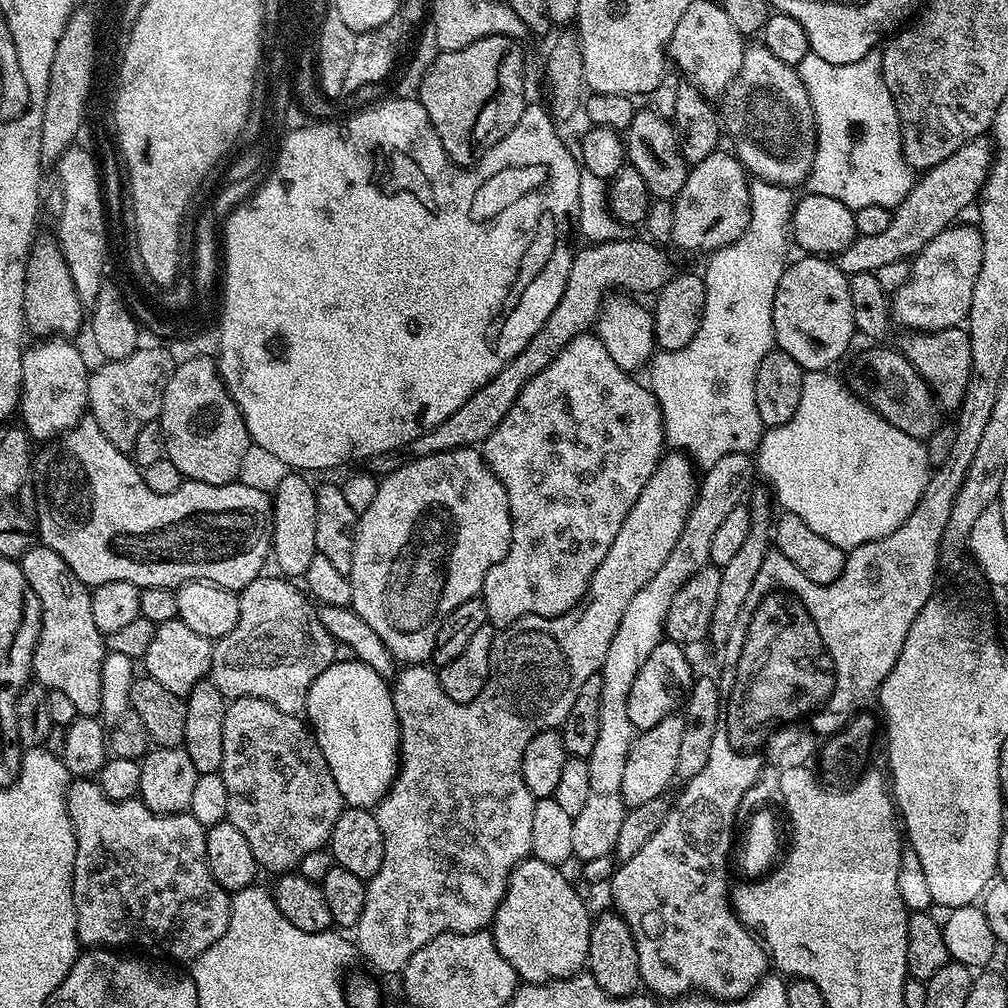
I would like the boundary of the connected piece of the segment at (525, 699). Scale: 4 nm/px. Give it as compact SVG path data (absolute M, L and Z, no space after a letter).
M675 450L661 455L660 461L656 463L656 468L650 474L650 478L642 490L642 494L638 494L638 502L634 502L634 506L630 506L630 514L626 514L626 518L622 522L622 530L618 530L618 538L614 538L610 550L606 550L606 558L602 558L598 570L594 570L592 581L588 584L584 599L575 608L571 608L569 612L564 612L560 616L523 616L521 620L501 627L496 633L490 650L488 681L484 687L484 692L478 694L478 698L474 698L474 702L459 704L446 698L435 667L413 664L401 667L397 671L391 689L392 705L396 711L396 721L400 727L400 767L396 770L396 781L392 784L391 790L385 794L383 800L374 809L378 830L382 830L382 842L384 843L382 870L378 870L378 874L374 874L374 878L367 881L366 906L362 910L362 918L354 929L354 935L356 935L354 944L359 955L361 952L378 971L399 973L406 961L414 954L414 950L426 946L426 942L430 942L438 934L443 932L479 932L491 925L504 897L504 892L508 889L508 879L512 877L512 871L524 860L529 859L532 851L533 817L537 799L530 794L530 790L526 786L526 778L522 778L522 754L526 754L526 745L530 743L530 738L534 738L534 734L544 732L547 728L563 725L564 719L570 714L570 706L574 706L574 698L578 698L582 686L586 686L588 679L599 673L602 662L606 662L606 650L610 650L610 641L614 639L614 630L618 630L618 622L622 622L622 614L626 614L626 606L630 606L630 598L634 598L634 594L638 594L638 590L642 590L642 586L646 586L646 582L650 582L650 578L654 578L654 574L658 574L662 562L666 562L666 558L670 558L670 550L674 550L674 546L678 542L678 534L682 534L682 526L686 526L686 518L690 514L692 503L696 501L697 491L697 469Z

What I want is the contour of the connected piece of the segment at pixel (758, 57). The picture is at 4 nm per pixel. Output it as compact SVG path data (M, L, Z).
M752 43L745 47L742 70L722 97L723 127L732 135L735 155L756 180L803 185L816 157L816 119L808 91L793 65L774 58L764 43Z

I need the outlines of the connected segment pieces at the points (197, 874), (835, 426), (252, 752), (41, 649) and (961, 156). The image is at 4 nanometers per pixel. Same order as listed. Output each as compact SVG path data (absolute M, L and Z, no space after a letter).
M76 778L68 785L68 813L74 826L76 853L74 854L74 874L72 875L72 897L76 911L76 939L81 945L96 950L103 946L108 950L123 949L123 944L133 944L136 948L149 948L152 952L161 952L172 960L191 962L201 956L222 934L226 934L226 926L232 913L232 898L230 893L218 882L214 882L214 874L210 874L210 866L206 862L206 825L198 822L191 812L175 812L172 816L163 816L150 810L139 798L130 800L111 800L100 789L99 783L92 778Z
M828 370L805 371L802 382L802 399L798 402L798 410L794 410L794 418L790 418L790 422L786 422L782 426L765 431L764 437L760 439L760 447L754 453L754 463L759 475L768 479L769 486L767 485L767 487L774 493L775 503L777 500L783 511L798 514L798 518L802 518L802 522L806 522L806 526L810 526L810 530L822 534L822 538L834 542L839 548L851 550L860 544L888 536L914 511L916 503L928 489L930 465L927 460L927 450L921 441L910 438L910 434L902 434L902 430L888 425L882 417L877 416L876 411L869 404L865 404L859 396L850 391L847 383L841 377L839 380L838 377L831 376L832 374Z
M240 696L228 704L226 722L222 722L222 766L219 773L226 782L228 821L234 826L238 826L238 831L245 836L257 865L261 869L269 868L272 874L284 874L289 870L295 869L302 862L302 858L306 858L306 854L325 847L328 839L332 837L334 822L338 822L338 818L346 807L342 794L338 794L338 782L334 782L334 774L330 774L330 766L326 766L326 758L318 746L311 727L300 716L286 714L282 710L278 710L278 706L274 706L262 698Z
M33 546L18 561L32 593L40 603L40 637L32 655L35 679L45 688L59 690L74 702L81 716L99 717L102 706L104 638L94 622L89 585L77 578L54 550Z
M987 135L958 146L958 150L950 154L950 158L927 169L921 175L924 177L921 180L919 177L913 183L912 192L906 194L906 198L900 204L895 205L890 226L886 226L882 234L857 236L853 244L846 246L846 250L842 250L835 257L836 267L849 277L863 272L876 273L890 262L911 261L934 237L953 227L959 221L956 219L971 204L973 207L977 203L984 183L988 180L988 171L992 168L993 159L994 145Z

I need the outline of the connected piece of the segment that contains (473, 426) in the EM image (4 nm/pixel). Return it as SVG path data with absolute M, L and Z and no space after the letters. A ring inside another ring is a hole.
M627 238L606 241L604 244L589 243L584 247L586 248L581 252L577 251L573 255L570 274L566 278L566 290L562 290L560 304L554 310L554 314L550 314L542 330L538 330L538 334L530 338L528 345L509 364L502 366L500 373L489 384L482 386L482 390L478 390L470 399L462 402L462 406L454 410L454 414L450 414L446 422L414 438L414 442L410 442L406 449L408 460L426 458L430 454L455 448L476 448L483 445L484 440L490 438L490 434L494 434L498 422L506 418L510 406L514 406L518 394L522 392L522 386L526 386L526 382L530 382L534 374L546 370L546 366L574 337L587 333L595 325L600 318L606 294L613 290L655 294L674 274L672 260L664 253L665 249L647 238Z

